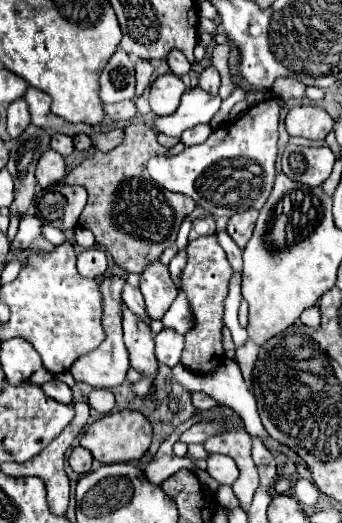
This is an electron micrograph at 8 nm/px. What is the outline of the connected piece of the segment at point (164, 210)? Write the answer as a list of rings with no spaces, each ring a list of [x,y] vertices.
[[[134,122],[126,126],[126,140],[116,146],[110,152],[100,152],[94,150],[94,156],[84,160],[82,164],[78,164],[66,178],[64,184],[68,186],[82,186],[88,192],[88,204],[80,216],[80,226],[88,228],[94,232],[96,236],[96,244],[102,246],[104,250],[108,250],[114,258],[114,262],[124,268],[126,272],[136,272],[140,274],[152,260],[158,260],[158,256],[170,248],[176,242],[178,230],[182,220],[192,214],[192,210],[196,208],[196,202],[188,196],[176,194],[176,192],[168,192],[166,188],[160,188],[160,184],[156,184],[154,180],[150,180],[146,164],[152,156],[158,154],[166,154],[170,152],[170,148],[158,144],[156,140],[156,132],[150,124],[146,122]]]

